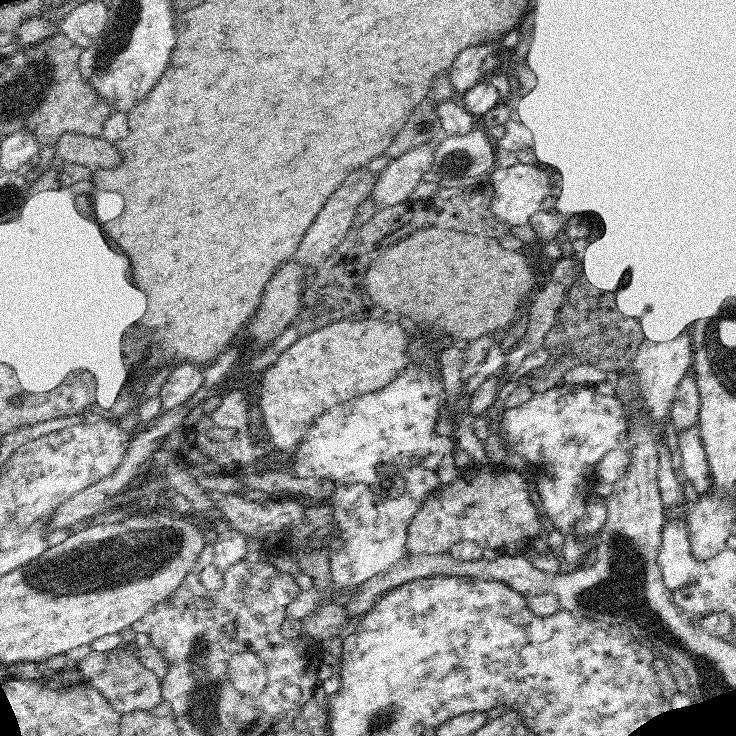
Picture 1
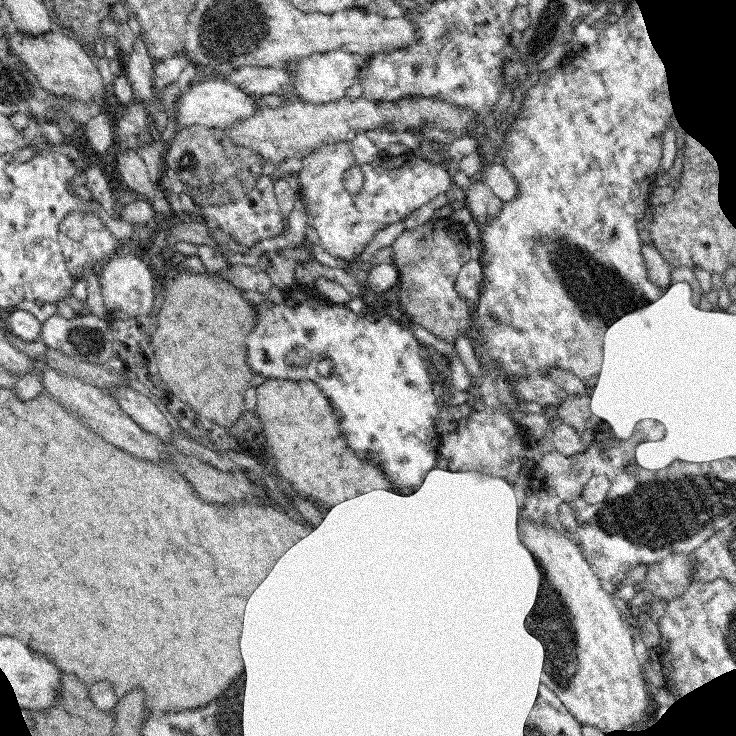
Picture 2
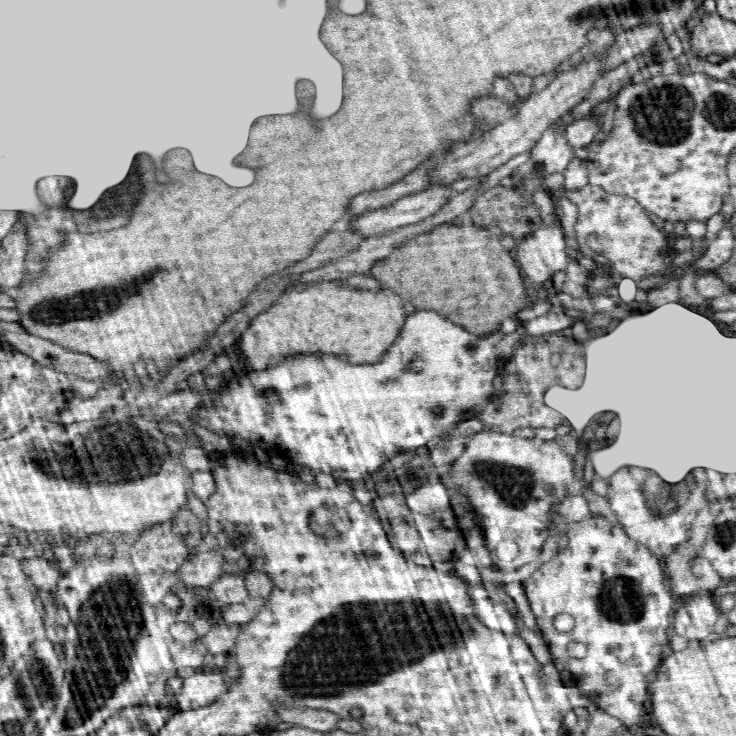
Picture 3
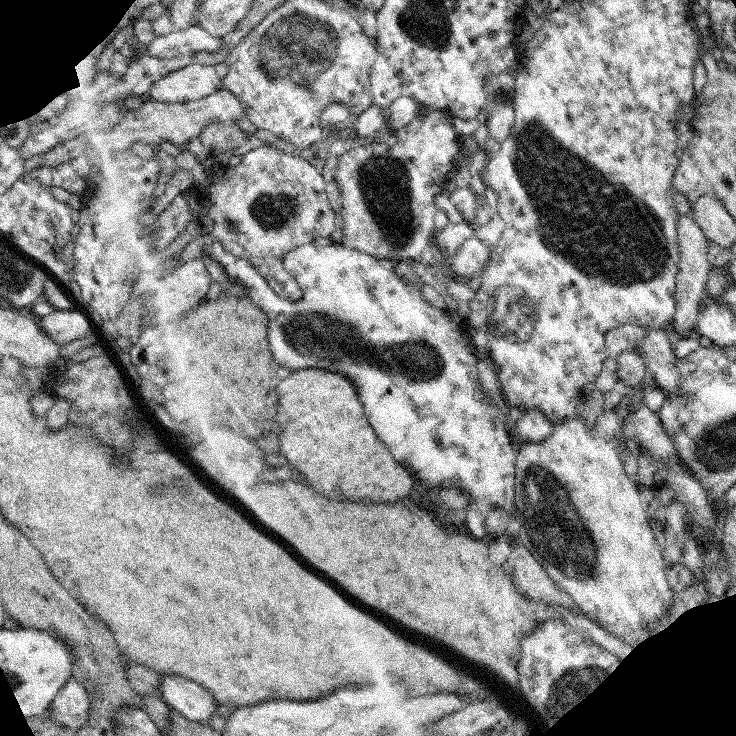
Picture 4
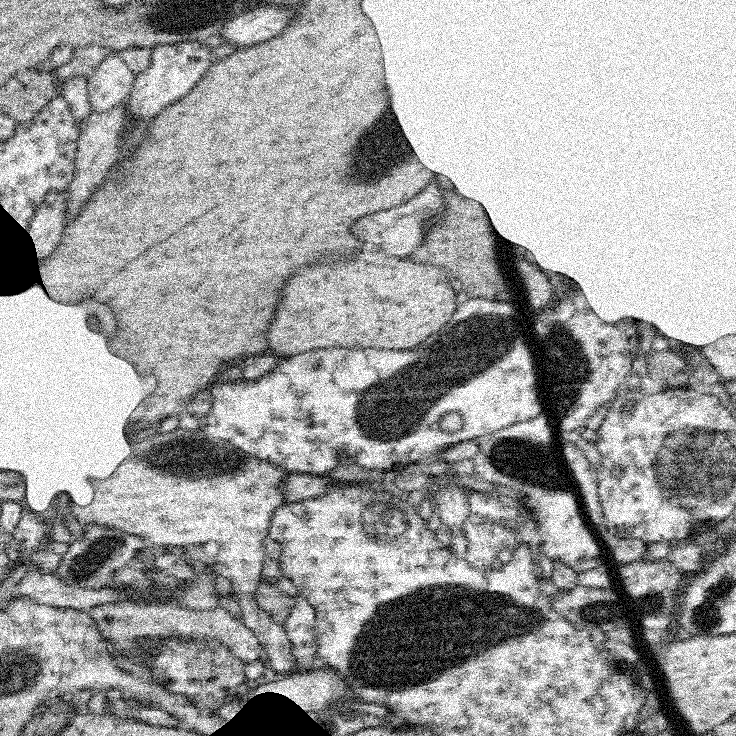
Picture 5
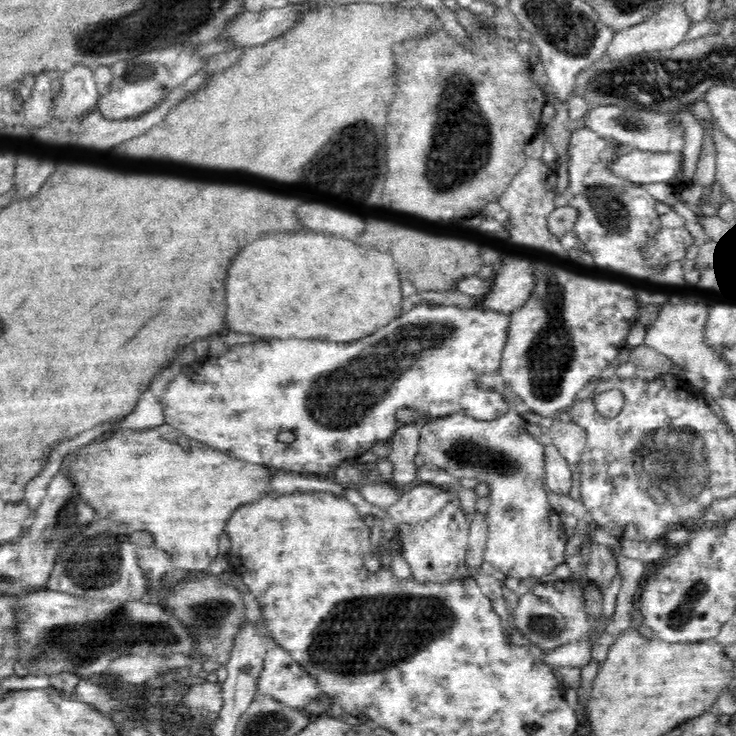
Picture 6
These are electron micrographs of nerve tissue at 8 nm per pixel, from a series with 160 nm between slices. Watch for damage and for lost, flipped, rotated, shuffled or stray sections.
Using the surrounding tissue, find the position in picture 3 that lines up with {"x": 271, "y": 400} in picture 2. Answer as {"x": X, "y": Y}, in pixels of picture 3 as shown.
{"x": 389, "y": 316}

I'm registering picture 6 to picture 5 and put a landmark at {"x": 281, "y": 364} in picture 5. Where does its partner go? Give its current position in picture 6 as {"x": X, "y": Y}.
{"x": 240, "y": 347}

